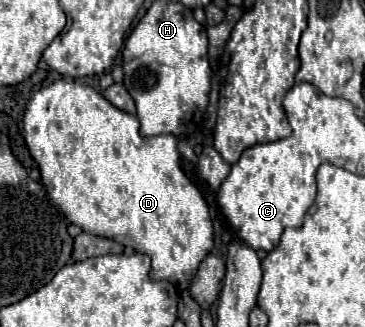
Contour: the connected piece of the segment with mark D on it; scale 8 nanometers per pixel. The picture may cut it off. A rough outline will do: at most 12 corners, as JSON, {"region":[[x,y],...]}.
{"region":[[65,79],[23,131],[51,201],[187,289],[213,247],[175,135]]}

